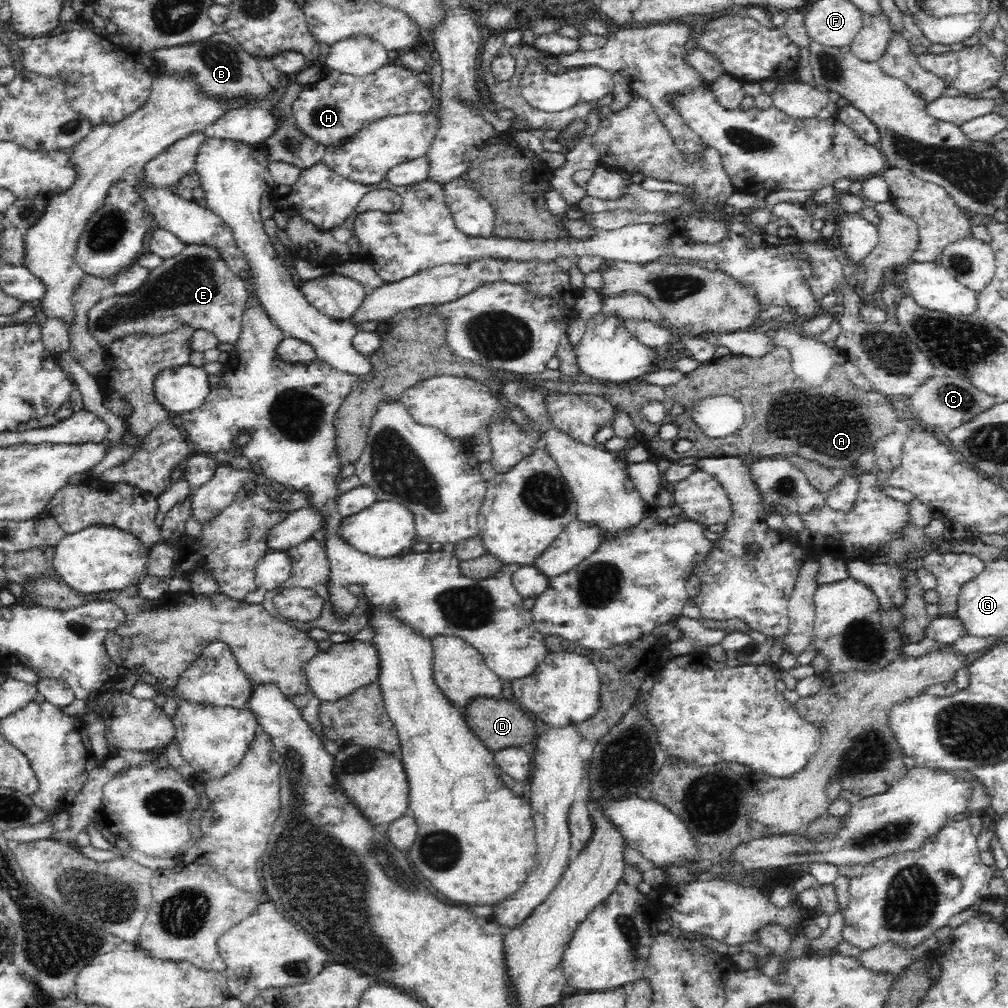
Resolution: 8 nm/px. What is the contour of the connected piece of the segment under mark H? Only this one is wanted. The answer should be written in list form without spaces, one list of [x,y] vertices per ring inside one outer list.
[[[393,62],[372,71],[370,74],[360,76],[342,74],[332,69],[325,70],[320,75],[320,79],[307,84],[303,90],[298,92],[296,100],[292,103],[291,113],[294,116],[293,125],[301,134],[311,138],[316,144],[330,147],[350,142],[359,130],[379,118],[434,110],[436,102],[429,85],[419,79],[418,73],[400,66],[397,62]]]

